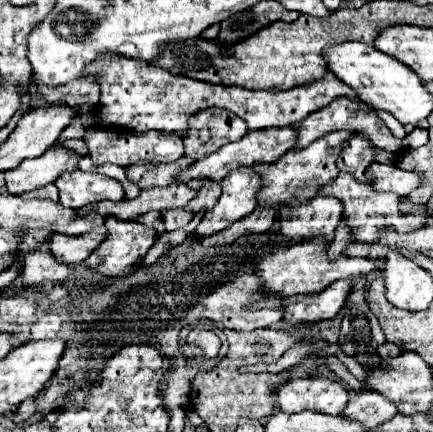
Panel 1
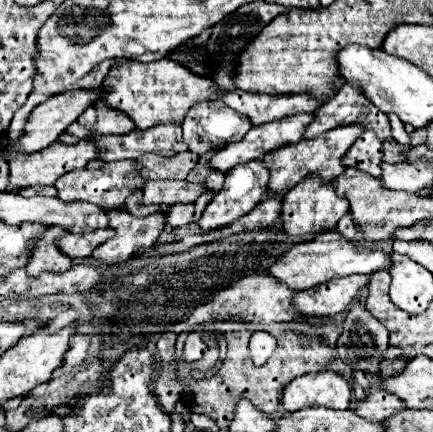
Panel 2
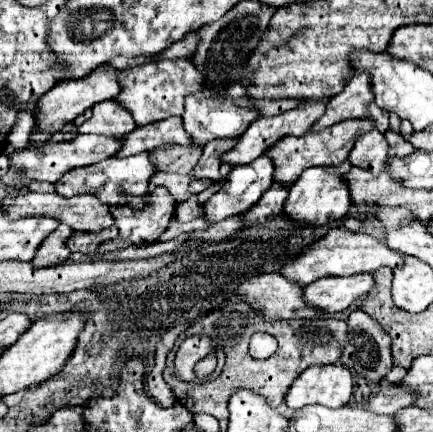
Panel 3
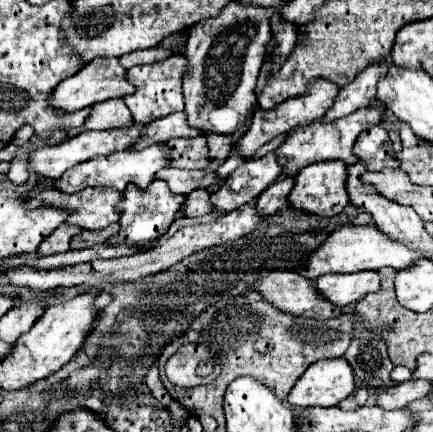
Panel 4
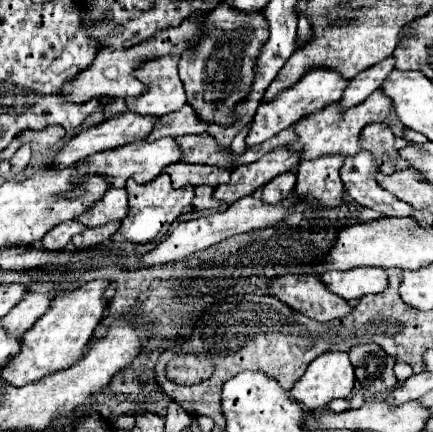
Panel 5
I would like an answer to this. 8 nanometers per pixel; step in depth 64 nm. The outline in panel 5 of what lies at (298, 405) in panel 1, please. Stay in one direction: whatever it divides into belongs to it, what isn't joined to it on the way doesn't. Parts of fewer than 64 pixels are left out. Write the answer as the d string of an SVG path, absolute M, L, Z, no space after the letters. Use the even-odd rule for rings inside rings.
M328 352L318 356L304 376L288 392L290 400L304 404L306 410L316 410L330 404L334 398L348 398L354 388L354 368L346 352Z

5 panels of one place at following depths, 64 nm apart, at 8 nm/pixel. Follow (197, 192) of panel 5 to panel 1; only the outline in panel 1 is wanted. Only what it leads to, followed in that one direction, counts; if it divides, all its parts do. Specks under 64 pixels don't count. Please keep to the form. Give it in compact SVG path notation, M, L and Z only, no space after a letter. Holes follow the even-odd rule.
M184 210L162 212L160 216L162 216L162 220L164 220L164 228L166 228L166 232L172 232L172 230L184 228L184 226L192 220L192 216L188 216L188 212L184 212Z

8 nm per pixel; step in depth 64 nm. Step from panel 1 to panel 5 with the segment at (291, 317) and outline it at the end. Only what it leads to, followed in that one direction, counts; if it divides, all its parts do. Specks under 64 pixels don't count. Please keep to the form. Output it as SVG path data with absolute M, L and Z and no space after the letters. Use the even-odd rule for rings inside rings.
M354 268L346 272L324 272L320 274L320 282L342 300L360 300L366 294L376 294L384 290L388 278L384 276L384 268Z

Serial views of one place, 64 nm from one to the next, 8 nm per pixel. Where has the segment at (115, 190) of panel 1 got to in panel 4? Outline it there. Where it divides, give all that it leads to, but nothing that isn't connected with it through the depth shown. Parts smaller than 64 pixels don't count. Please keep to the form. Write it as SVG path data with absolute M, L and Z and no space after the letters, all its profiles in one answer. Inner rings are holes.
M154 144L140 152L134 152L134 150L114 152L112 156L100 156L96 160L88 160L88 164L76 164L76 168L70 168L68 172L64 172L60 180L56 180L56 190L74 194L84 188L112 188L122 194L128 184L134 184L136 188L146 190L148 184L154 180L154 174L164 166L168 166L168 160L164 160L164 144L158 144L158 146Z

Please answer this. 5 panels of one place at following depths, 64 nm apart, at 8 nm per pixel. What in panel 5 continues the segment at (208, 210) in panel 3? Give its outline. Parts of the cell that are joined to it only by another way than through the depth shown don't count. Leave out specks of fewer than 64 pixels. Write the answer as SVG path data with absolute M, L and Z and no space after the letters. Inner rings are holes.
M276 148L252 164L236 166L232 170L230 182L216 188L212 196L214 200L220 202L236 202L240 198L252 196L258 188L268 184L280 172L294 170L298 162L300 162L300 154L290 152L288 148Z

